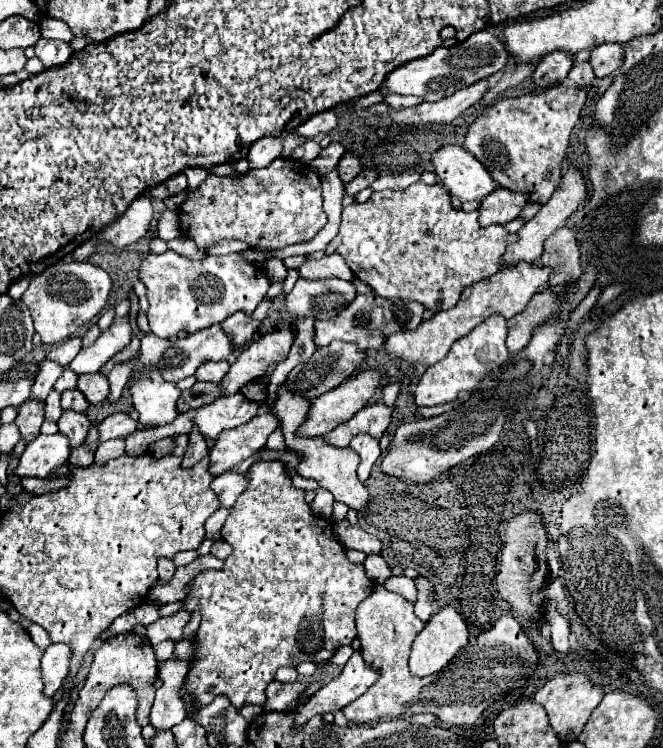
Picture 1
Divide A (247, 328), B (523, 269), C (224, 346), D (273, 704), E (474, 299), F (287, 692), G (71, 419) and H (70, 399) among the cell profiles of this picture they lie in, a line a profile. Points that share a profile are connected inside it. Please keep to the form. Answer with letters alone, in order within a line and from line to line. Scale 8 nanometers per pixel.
A
B E
C
D F
G
H

